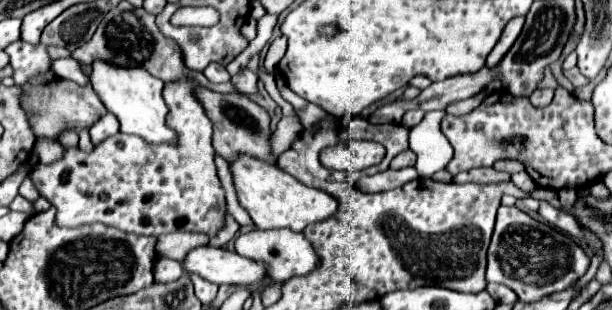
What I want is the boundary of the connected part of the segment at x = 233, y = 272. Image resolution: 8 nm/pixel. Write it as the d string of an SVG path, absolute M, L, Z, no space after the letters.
M210 245L192 249L182 261L182 267L216 285L228 283L240 287L256 287L262 285L268 277L266 263L242 257L236 251L216 249Z

